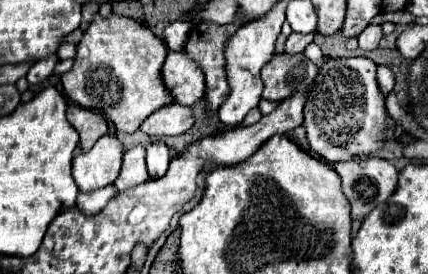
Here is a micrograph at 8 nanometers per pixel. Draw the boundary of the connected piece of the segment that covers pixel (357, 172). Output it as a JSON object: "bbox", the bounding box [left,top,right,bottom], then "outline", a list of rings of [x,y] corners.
{"bbox":[333,154,397,218],"outline":[[[369,154],[365,158],[351,158],[345,162],[333,164],[333,170],[341,176],[343,192],[351,202],[353,218],[365,218],[375,206],[383,204],[397,186],[397,170],[387,158],[379,158],[375,154]]]}

